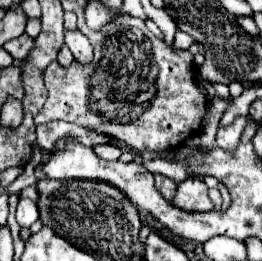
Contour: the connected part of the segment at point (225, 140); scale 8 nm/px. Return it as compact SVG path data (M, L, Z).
M236 118L232 126L228 128L218 128L218 134L216 134L216 142L222 150L226 152L234 152L240 144L240 134L246 126L246 118Z

